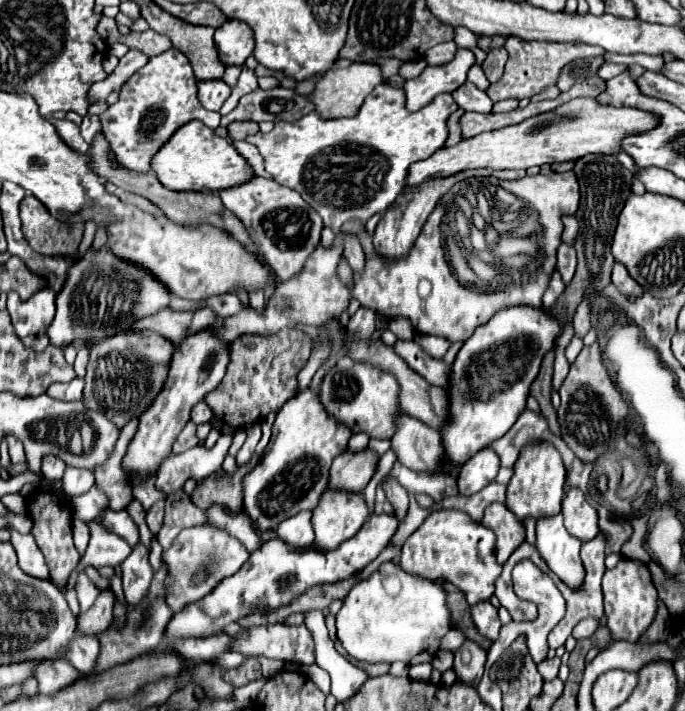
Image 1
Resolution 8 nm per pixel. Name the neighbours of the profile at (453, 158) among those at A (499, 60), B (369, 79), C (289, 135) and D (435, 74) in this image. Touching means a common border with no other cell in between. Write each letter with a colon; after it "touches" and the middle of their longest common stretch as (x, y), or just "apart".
A: apart
B: apart
C: touches (419, 161)
D: apart

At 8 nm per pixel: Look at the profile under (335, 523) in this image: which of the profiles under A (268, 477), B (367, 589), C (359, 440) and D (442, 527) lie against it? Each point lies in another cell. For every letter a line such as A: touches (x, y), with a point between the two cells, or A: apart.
A: touches (321, 497)
B: apart
C: apart
D: apart

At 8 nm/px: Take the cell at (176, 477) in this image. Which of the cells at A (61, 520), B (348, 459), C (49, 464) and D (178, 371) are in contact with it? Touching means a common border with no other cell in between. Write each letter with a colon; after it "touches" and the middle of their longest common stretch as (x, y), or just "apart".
A: apart
B: apart
C: apart
D: touches (162, 461)

